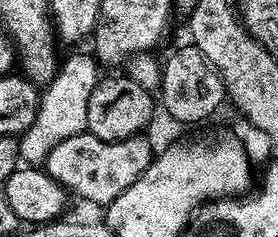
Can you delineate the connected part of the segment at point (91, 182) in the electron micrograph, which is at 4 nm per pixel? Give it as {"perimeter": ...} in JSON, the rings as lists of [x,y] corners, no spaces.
{"perimeter":[[[85,132],[54,144],[46,159],[46,169],[48,175],[60,183],[69,195],[77,194],[99,208],[106,208],[118,200],[118,196],[122,196],[122,192],[126,192],[126,188],[130,188],[130,184],[134,184],[142,172],[146,172],[153,157],[154,149],[144,136],[127,138],[121,142],[103,142],[98,140],[98,136]]]}

